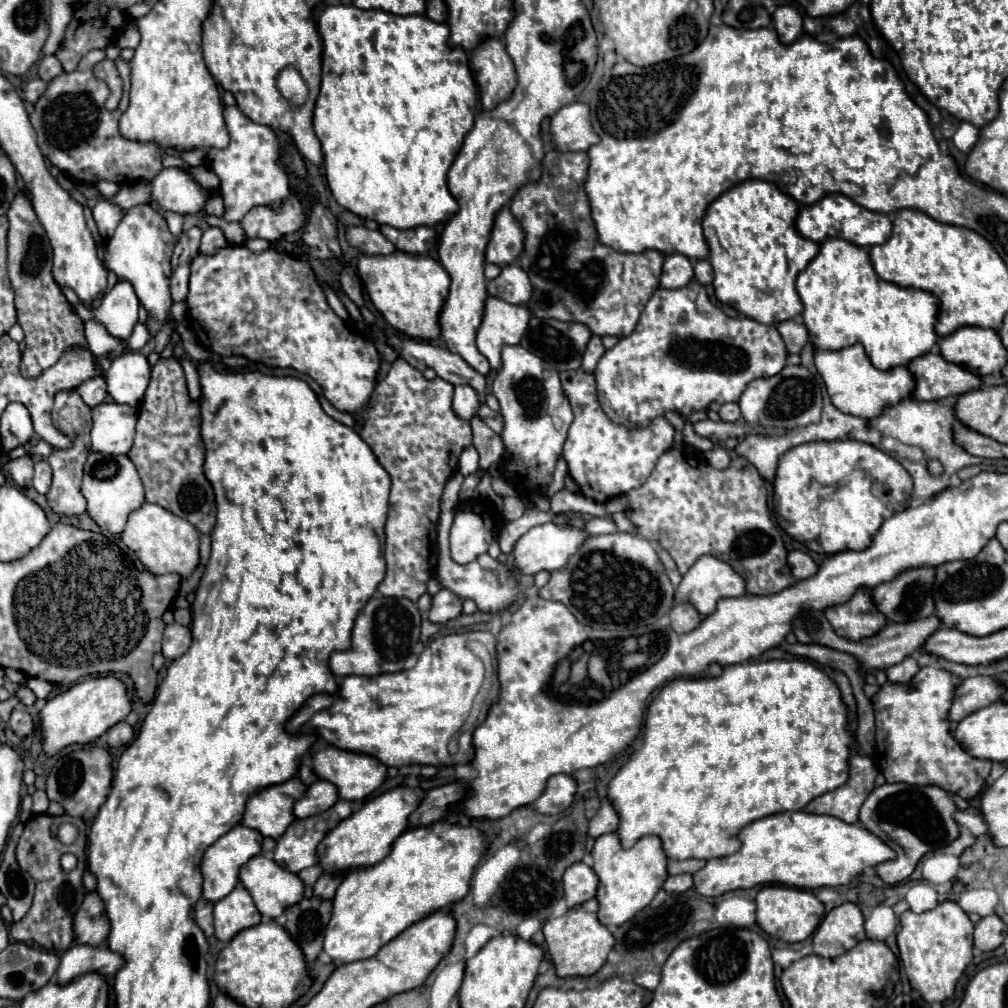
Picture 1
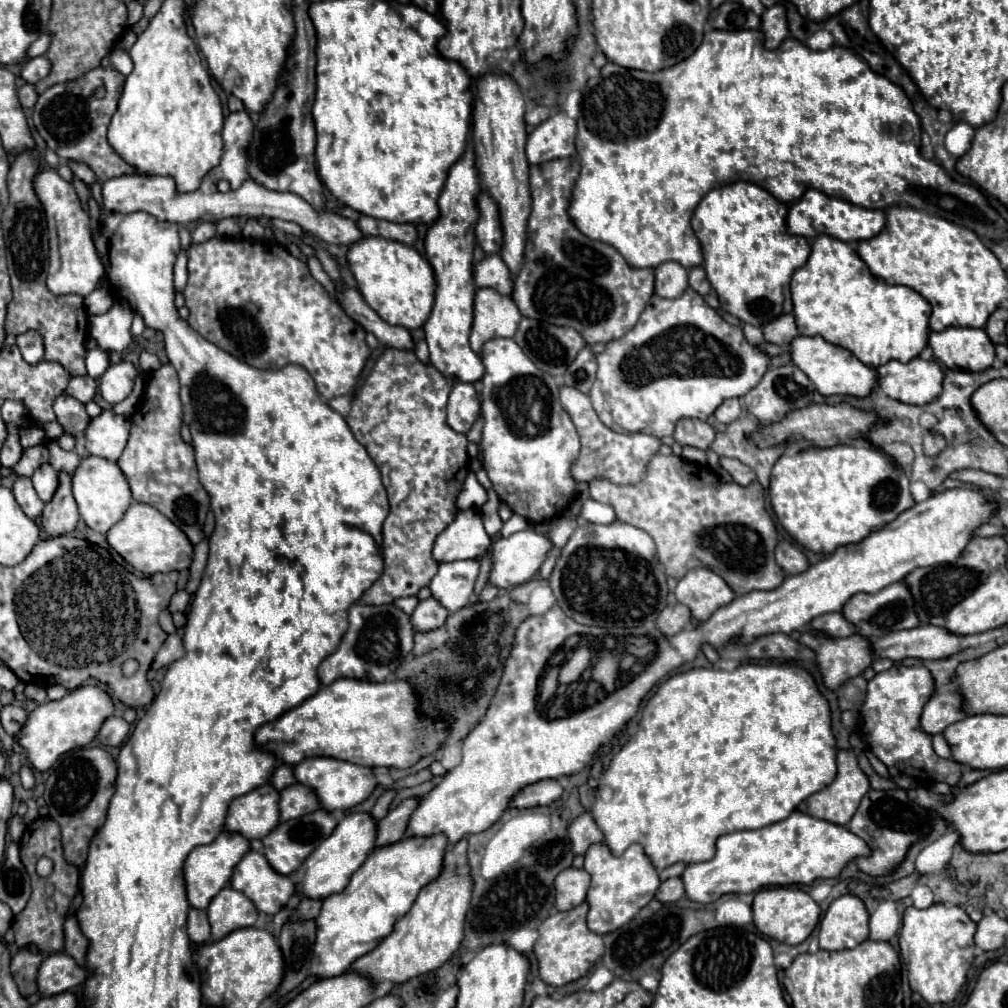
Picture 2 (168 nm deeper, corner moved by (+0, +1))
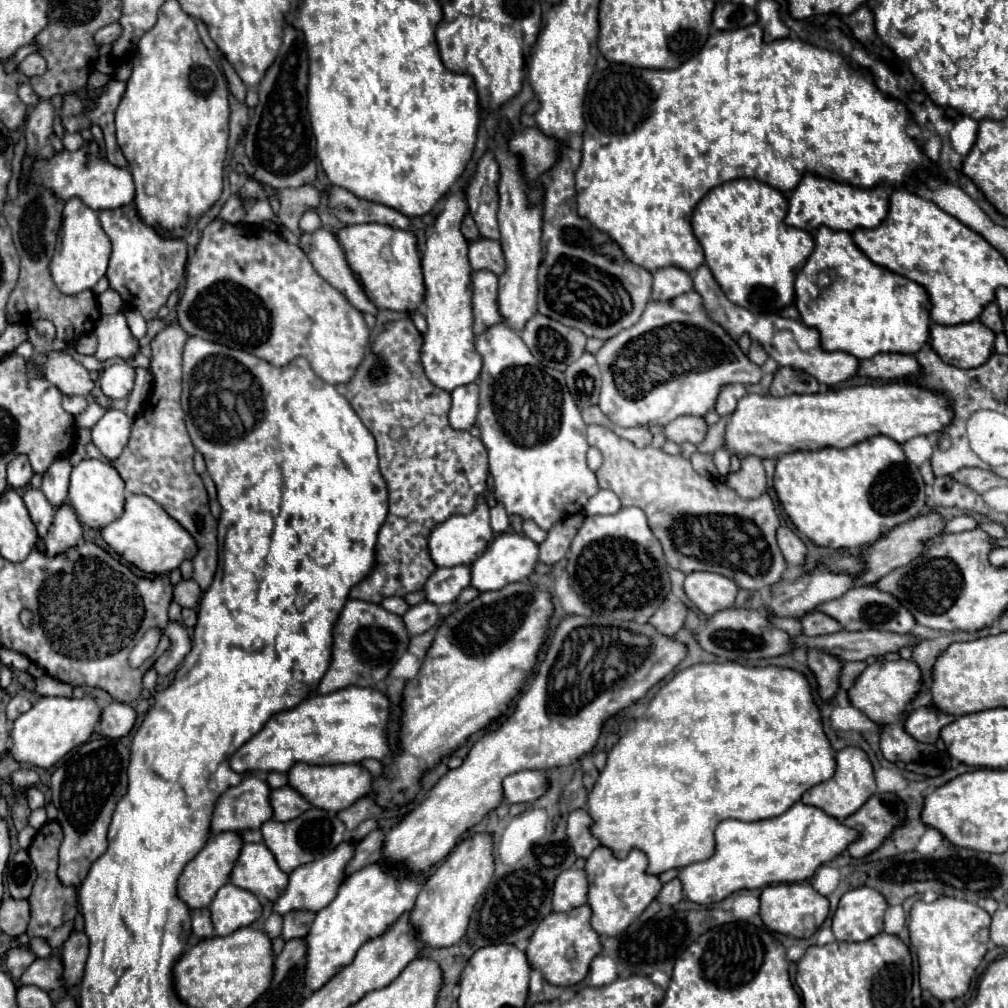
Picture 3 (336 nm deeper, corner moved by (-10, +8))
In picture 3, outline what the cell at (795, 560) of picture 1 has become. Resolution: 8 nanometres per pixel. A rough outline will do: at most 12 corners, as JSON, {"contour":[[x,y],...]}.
{"contour":[[778,528],[778,546],[790,566],[806,564],[806,544]]}

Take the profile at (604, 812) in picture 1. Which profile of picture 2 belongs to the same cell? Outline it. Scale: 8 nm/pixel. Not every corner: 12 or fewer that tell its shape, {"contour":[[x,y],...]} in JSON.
{"contour":[[590,813],[576,817],[566,829],[574,855],[604,839]]}

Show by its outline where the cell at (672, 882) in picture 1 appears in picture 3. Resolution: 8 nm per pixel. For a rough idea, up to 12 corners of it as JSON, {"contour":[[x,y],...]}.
{"contour":[[678,878],[666,882],[656,896],[660,904],[678,904],[684,898]]}

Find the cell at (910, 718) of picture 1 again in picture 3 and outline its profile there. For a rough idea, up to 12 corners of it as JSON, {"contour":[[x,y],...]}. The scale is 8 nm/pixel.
{"contour":[[878,660],[848,690],[852,706],[880,728],[890,762],[920,762],[934,744],[904,728],[922,688],[914,660]]}

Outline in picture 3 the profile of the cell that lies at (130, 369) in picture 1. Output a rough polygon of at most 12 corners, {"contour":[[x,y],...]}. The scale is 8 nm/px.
{"contour":[[126,362],[102,370],[100,388],[112,400],[126,398],[136,372]]}

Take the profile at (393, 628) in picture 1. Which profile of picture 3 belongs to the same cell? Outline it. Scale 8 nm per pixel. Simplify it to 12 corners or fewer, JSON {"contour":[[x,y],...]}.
{"contour":[[348,600],[318,694],[376,686],[408,650],[402,616]]}

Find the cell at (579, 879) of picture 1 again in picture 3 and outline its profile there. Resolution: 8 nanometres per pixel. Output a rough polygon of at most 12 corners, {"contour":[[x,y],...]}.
{"contour":[[568,868],[554,884],[552,908],[568,912],[588,902],[588,876]]}

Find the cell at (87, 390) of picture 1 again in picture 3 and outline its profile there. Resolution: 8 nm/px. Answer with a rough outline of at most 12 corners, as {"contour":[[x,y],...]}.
{"contour":[[50,354],[46,378],[62,394],[90,396],[90,372],[66,354]]}

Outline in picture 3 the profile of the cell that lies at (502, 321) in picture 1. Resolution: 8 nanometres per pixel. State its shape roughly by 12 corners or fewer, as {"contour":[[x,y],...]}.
{"contour":[[472,272],[474,334],[504,322],[498,276]]}

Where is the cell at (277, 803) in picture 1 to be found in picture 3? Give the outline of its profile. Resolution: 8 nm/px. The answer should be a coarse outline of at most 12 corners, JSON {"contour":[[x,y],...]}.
{"contour":[[248,776],[224,792],[212,832],[260,830],[272,820],[270,786]]}

